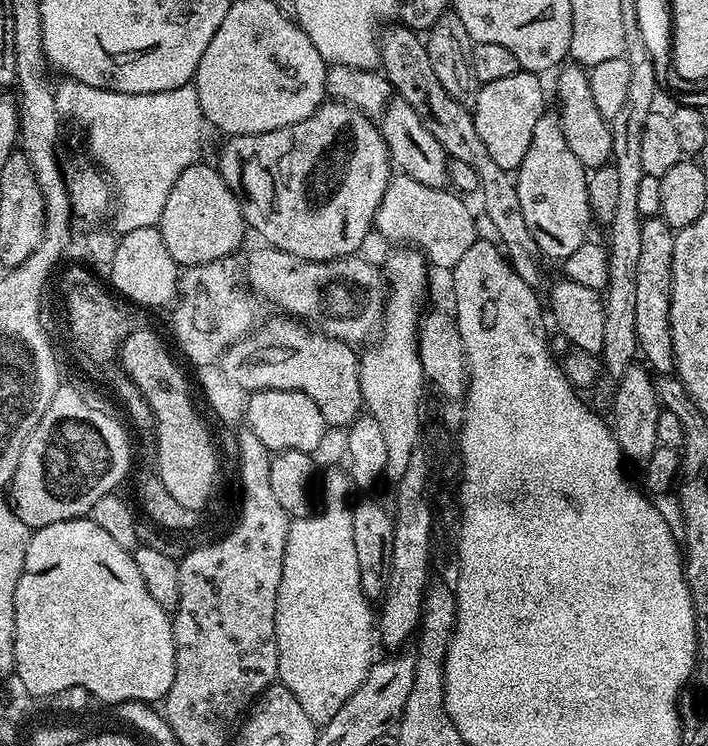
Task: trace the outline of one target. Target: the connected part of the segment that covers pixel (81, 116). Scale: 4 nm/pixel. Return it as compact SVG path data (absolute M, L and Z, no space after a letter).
M65 79L63 82L55 85L56 93L56 113L65 121L73 120L78 127L84 131L84 140L88 143L88 152L91 163L95 164L105 176L108 177L109 185L114 193L114 207L110 212L110 221L117 233L123 234L130 230L142 230L143 228L155 228L162 218L162 210L166 210L166 198L170 198L170 190L174 190L174 182L178 182L178 174L182 174L182 170L186 170L190 165L197 163L201 159L200 147L204 144L204 128L206 129L206 121L204 119L204 111L198 102L198 94L192 84L184 84L180 88L174 90L166 90L165 92L151 92L150 94L126 94L125 92L111 92L110 90L102 90L94 86L86 86L84 82L77 80Z

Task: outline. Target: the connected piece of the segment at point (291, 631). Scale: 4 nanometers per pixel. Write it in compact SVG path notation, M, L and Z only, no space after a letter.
M340 468L330 469L324 476L325 512L320 512L317 516L315 516L315 514L301 516L291 521L289 533L286 534L281 585L278 586L276 610L276 645L278 646L278 666L280 667L278 680L279 683L286 685L290 690L290 694L294 694L294 698L298 698L298 702L302 702L302 710L306 710L306 718L313 720L317 726L328 724L330 718L334 718L334 714L338 714L338 710L342 710L346 698L350 698L350 694L354 694L354 690L358 690L358 686L362 686L362 682L368 677L368 672L371 670L374 663L374 657L372 657L372 638L374 642L374 608L368 597L365 596L362 586L360 585L358 554L354 551L352 508L350 504L344 501L348 496L348 488L350 489L349 473L345 471L345 469L344 472Z

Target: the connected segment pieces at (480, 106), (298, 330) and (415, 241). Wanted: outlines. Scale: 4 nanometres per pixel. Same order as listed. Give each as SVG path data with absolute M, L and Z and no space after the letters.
M523 70L510 74L510 78L501 78L499 82L479 85L474 103L471 105L472 121L478 130L478 138L482 138L490 158L494 158L502 170L515 173L519 169L522 158L526 158L526 150L530 150L530 138L534 138L534 126L538 126L538 118L545 115L544 88L540 85L541 77L535 72Z
M279 318L263 325L267 331L268 342L283 342L292 348L300 348L302 362L310 366L310 394L308 397L322 410L325 425L332 424L340 430L361 415L364 399L360 389L360 361L353 345L343 344L329 336L317 334L295 318Z
M403 174L393 175L386 186L386 194L376 211L375 231L381 232L388 240L392 242L407 242L415 246L419 251L424 253L424 259L428 261L433 269L444 268L450 270L474 246L478 238L476 232L476 220L472 217L472 212L466 205L460 201L461 197L455 191L445 190L444 188L431 188L422 186L422 182L414 182L414 178Z

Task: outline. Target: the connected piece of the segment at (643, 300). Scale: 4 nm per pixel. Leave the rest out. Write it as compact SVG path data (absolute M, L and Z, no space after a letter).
M648 218L642 223L642 246L636 263L634 290L634 326L636 343L643 363L653 373L668 374L676 367L674 342L670 334L670 298L672 297L672 255L676 241L665 220Z

